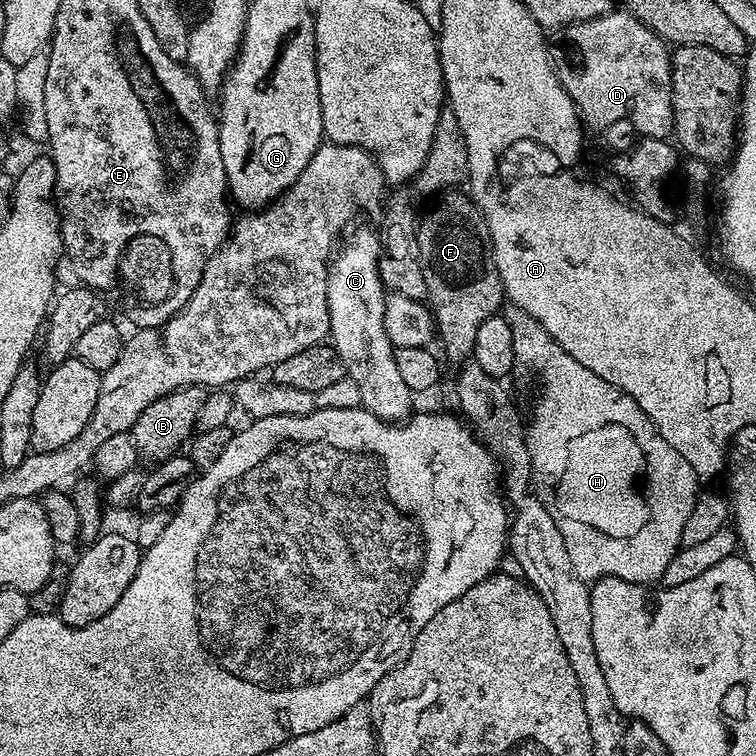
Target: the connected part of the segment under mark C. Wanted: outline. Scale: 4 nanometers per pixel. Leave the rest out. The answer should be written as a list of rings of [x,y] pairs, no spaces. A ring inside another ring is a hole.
[[[360,228],[346,240],[339,245],[328,265],[330,344],[338,358],[342,358],[347,379],[356,383],[359,403],[363,408],[374,413],[379,420],[404,422],[413,411],[414,393],[408,389],[406,382],[402,382],[396,349],[386,334],[386,289],[379,274],[380,240],[372,228]]]

